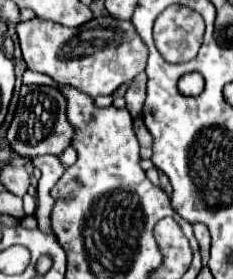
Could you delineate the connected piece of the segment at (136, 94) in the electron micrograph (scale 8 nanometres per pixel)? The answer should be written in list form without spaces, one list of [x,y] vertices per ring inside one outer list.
[[[141,72],[129,86],[127,94],[125,94],[125,102],[127,102],[127,110],[131,112],[131,116],[137,120],[141,118],[141,108],[145,102],[145,84],[147,84],[147,76],[145,72]]]

